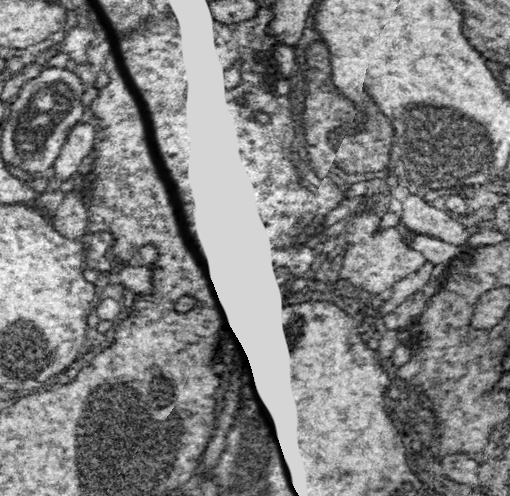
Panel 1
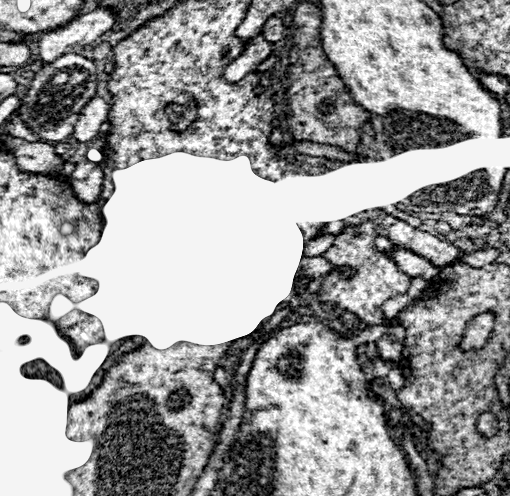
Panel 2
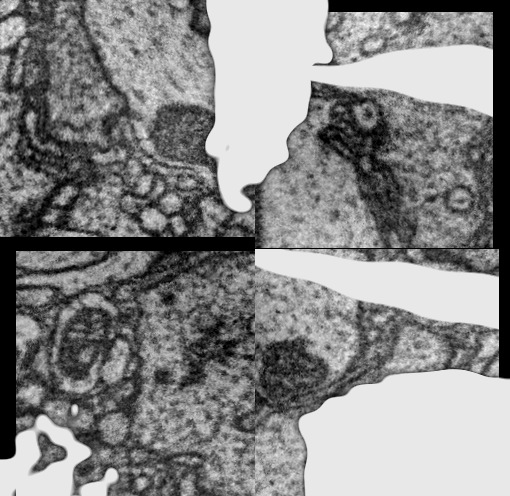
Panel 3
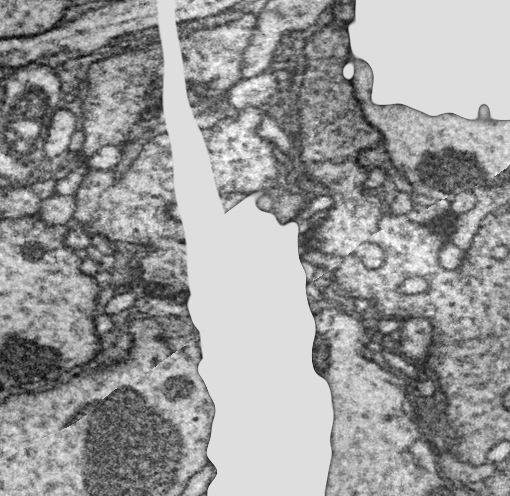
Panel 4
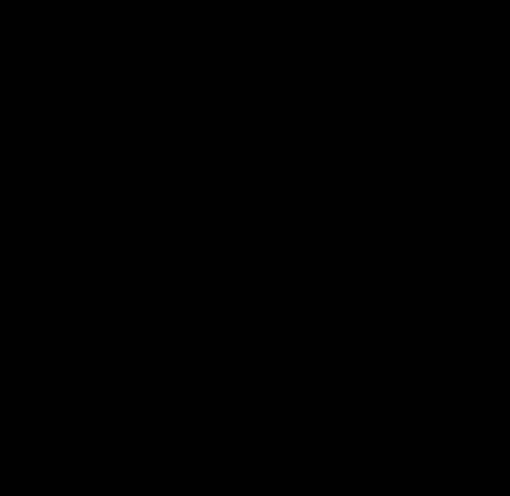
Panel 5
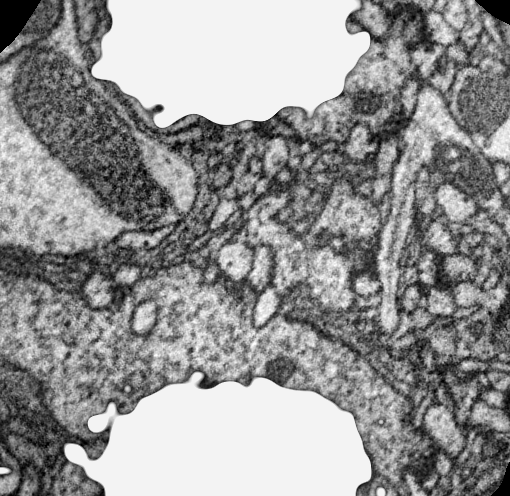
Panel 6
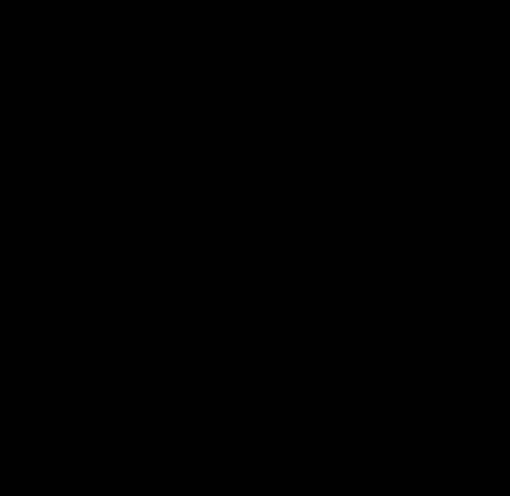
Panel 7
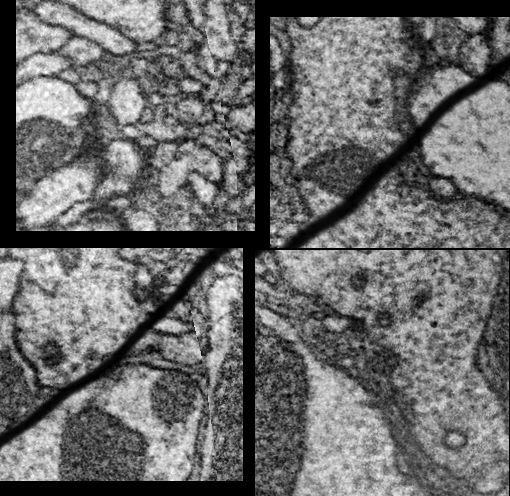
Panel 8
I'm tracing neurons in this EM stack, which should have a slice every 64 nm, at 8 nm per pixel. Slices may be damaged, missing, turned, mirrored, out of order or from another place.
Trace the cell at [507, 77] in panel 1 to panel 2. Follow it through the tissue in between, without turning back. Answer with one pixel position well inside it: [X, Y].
[498, 85]

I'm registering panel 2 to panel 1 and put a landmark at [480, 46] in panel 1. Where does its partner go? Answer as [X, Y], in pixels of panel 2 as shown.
[457, 53]

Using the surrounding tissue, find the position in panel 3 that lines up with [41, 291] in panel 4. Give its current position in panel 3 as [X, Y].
[315, 297]

